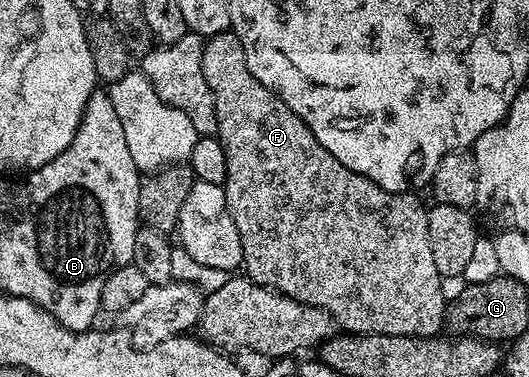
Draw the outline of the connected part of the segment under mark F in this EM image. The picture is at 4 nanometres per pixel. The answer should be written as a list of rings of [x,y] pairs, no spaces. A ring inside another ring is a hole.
[[[232,30],[224,31],[218,35],[210,35],[205,39],[203,49],[203,77],[207,77],[207,85],[213,94],[215,101],[215,113],[217,114],[216,138],[221,140],[223,149],[227,153],[227,177],[224,181],[225,200],[227,209],[235,221],[235,229],[239,229],[239,237],[243,245],[243,271],[248,278],[259,284],[260,287],[269,287],[281,295],[291,297],[300,303],[306,303],[312,307],[318,307],[327,312],[334,324],[342,332],[354,335],[402,335],[409,338],[431,338],[440,336],[445,323],[445,307],[443,299],[441,303],[441,283],[443,276],[439,269],[435,269],[435,257],[431,257],[431,245],[429,244],[429,217],[426,204],[421,204],[413,193],[391,193],[375,181],[347,169],[311,133],[308,125],[301,120],[282,99],[277,98],[274,92],[269,91],[247,69],[245,50],[241,40],[233,34]]]

